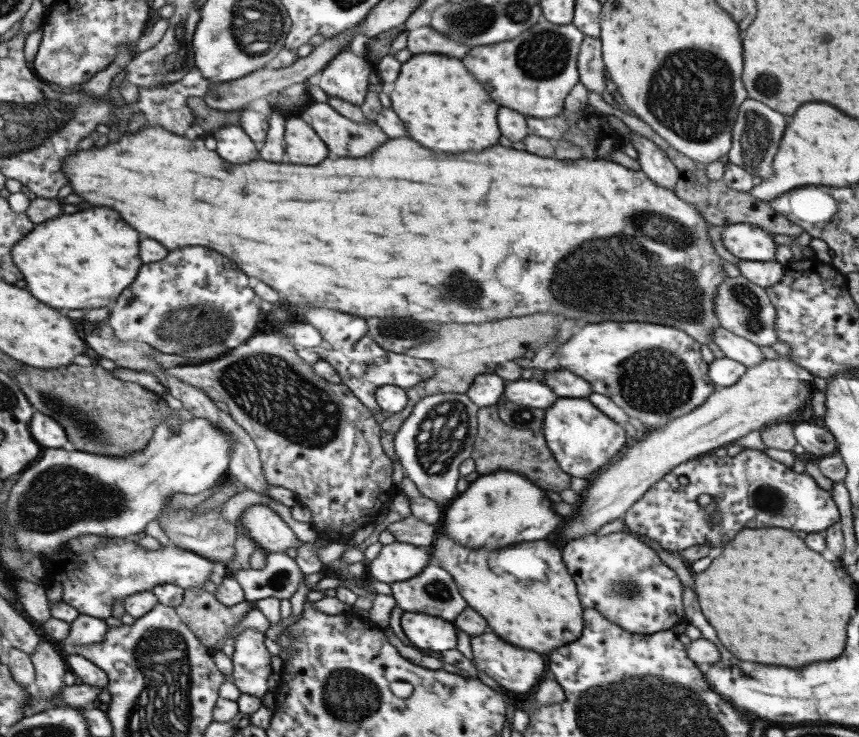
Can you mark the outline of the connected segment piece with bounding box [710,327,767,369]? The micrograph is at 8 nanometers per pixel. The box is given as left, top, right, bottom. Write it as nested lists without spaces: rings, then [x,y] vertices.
[[[723,327],[713,328],[710,341],[723,352],[725,358],[733,359],[735,362],[746,366],[747,369],[759,364],[767,354],[756,344],[725,330]]]

